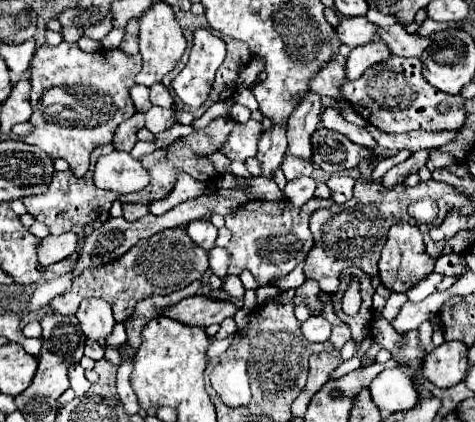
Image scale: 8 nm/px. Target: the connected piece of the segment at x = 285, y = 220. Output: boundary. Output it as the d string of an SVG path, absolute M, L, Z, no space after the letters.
M310 199L302 207L294 207L290 201L248 201L240 205L232 215L228 213L226 227L232 231L228 251L232 255L228 273L240 275L248 269L258 285L266 285L272 279L288 275L298 261L302 261L312 249L312 233L308 229L308 219L320 207L330 207L332 199Z

